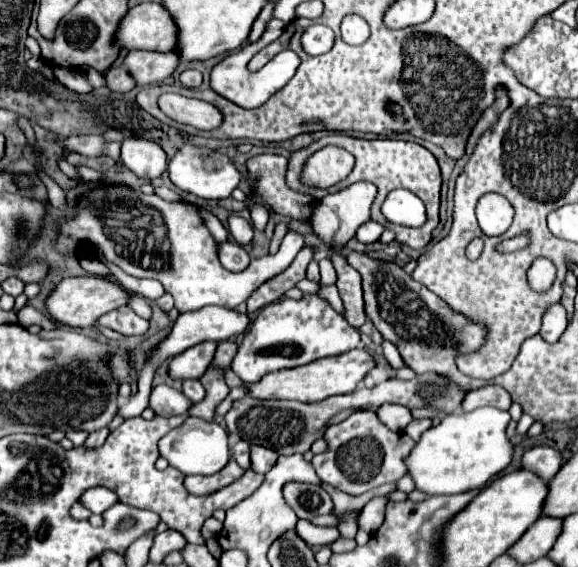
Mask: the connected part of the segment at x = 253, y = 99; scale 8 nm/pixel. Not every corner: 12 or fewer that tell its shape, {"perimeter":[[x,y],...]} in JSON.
{"perimeter":[[270,19],[256,43],[212,69],[212,89],[244,109],[260,107],[294,77],[298,57],[278,53],[260,71],[250,57],[282,35]]}

